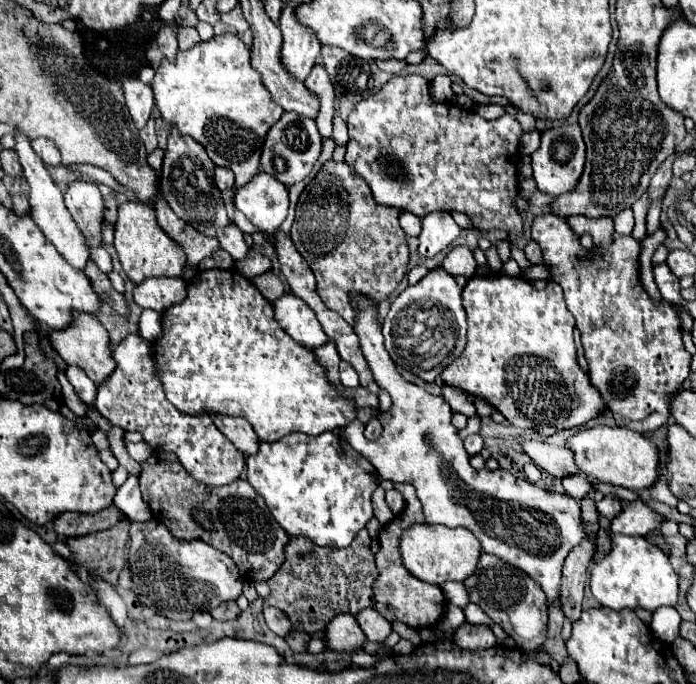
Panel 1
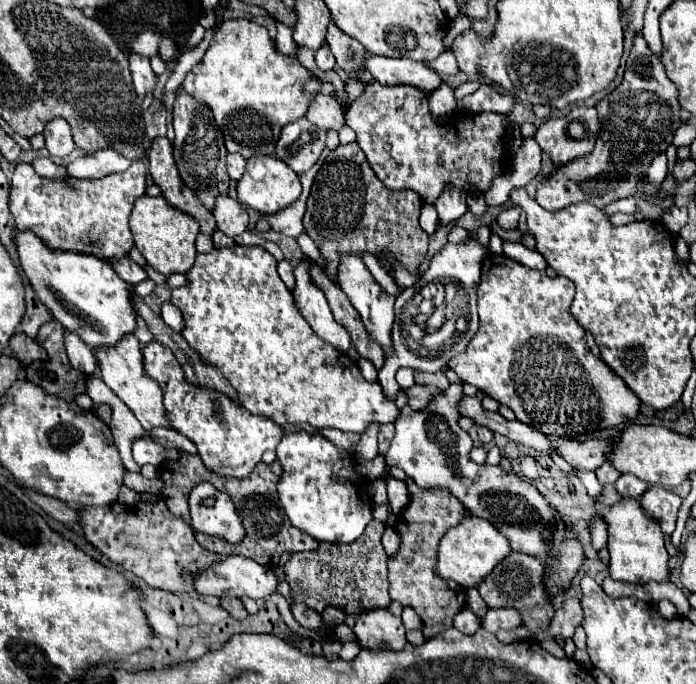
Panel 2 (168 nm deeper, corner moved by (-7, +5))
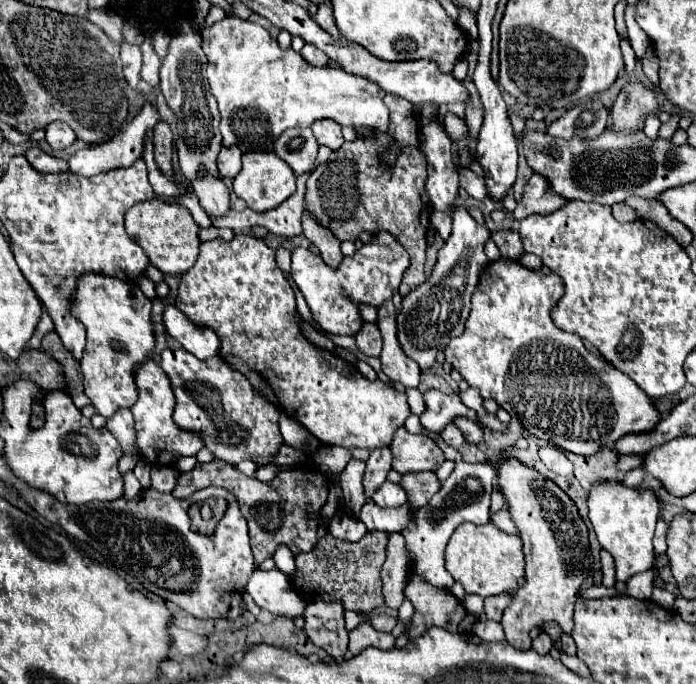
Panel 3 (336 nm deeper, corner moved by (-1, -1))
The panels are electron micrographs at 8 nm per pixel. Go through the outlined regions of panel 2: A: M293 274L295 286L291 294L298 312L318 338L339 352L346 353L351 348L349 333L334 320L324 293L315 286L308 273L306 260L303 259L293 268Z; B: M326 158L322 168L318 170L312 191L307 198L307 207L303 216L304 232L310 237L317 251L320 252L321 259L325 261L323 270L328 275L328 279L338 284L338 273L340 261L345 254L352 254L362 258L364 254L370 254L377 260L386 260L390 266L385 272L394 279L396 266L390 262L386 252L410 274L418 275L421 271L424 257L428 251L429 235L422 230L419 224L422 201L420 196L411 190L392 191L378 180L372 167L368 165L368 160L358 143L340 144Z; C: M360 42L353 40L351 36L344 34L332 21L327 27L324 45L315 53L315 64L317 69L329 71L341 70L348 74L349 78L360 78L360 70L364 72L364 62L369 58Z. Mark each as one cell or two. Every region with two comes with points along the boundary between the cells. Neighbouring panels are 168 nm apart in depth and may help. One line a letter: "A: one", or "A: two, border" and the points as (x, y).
A: one
B: one
C: two, border (325, 42), (334, 59), (335, 68)

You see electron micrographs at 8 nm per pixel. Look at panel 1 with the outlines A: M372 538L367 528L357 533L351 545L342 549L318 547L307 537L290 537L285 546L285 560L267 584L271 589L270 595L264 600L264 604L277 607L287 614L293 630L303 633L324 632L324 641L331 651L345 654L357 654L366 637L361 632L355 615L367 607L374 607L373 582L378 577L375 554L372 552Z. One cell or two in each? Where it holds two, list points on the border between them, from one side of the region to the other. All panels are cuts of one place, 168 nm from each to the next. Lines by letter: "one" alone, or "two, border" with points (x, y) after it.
A: two, border (354, 615), (349, 613), (337, 614), (329, 622), (325, 632)

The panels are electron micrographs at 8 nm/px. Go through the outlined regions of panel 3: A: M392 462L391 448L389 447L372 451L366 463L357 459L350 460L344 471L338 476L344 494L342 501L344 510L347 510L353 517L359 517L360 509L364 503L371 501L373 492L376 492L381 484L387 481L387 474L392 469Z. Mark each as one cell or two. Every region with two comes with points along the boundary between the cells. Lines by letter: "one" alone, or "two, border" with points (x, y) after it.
A: two, border (365, 463), (361, 483), (363, 495), (367, 500)

